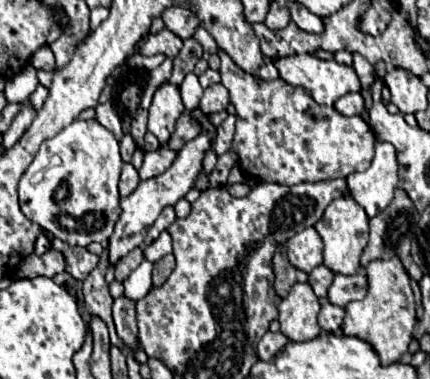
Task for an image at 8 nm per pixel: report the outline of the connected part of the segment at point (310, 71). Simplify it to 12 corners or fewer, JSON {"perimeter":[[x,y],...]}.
{"perimeter":[[313,54],[273,60],[279,76],[323,106],[361,84],[351,66]]}

